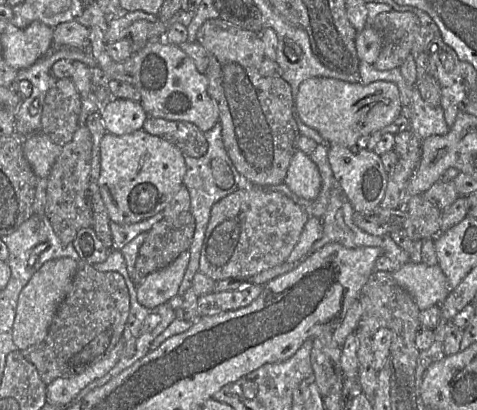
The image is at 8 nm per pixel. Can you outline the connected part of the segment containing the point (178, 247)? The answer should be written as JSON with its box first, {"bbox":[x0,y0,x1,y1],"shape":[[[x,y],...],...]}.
{"bbox":[133,211,195,285],"shape":[[[189,211],[163,217],[146,232],[140,246],[133,283],[139,285],[147,275],[171,264],[182,252],[188,251],[195,231],[195,219]]]}

